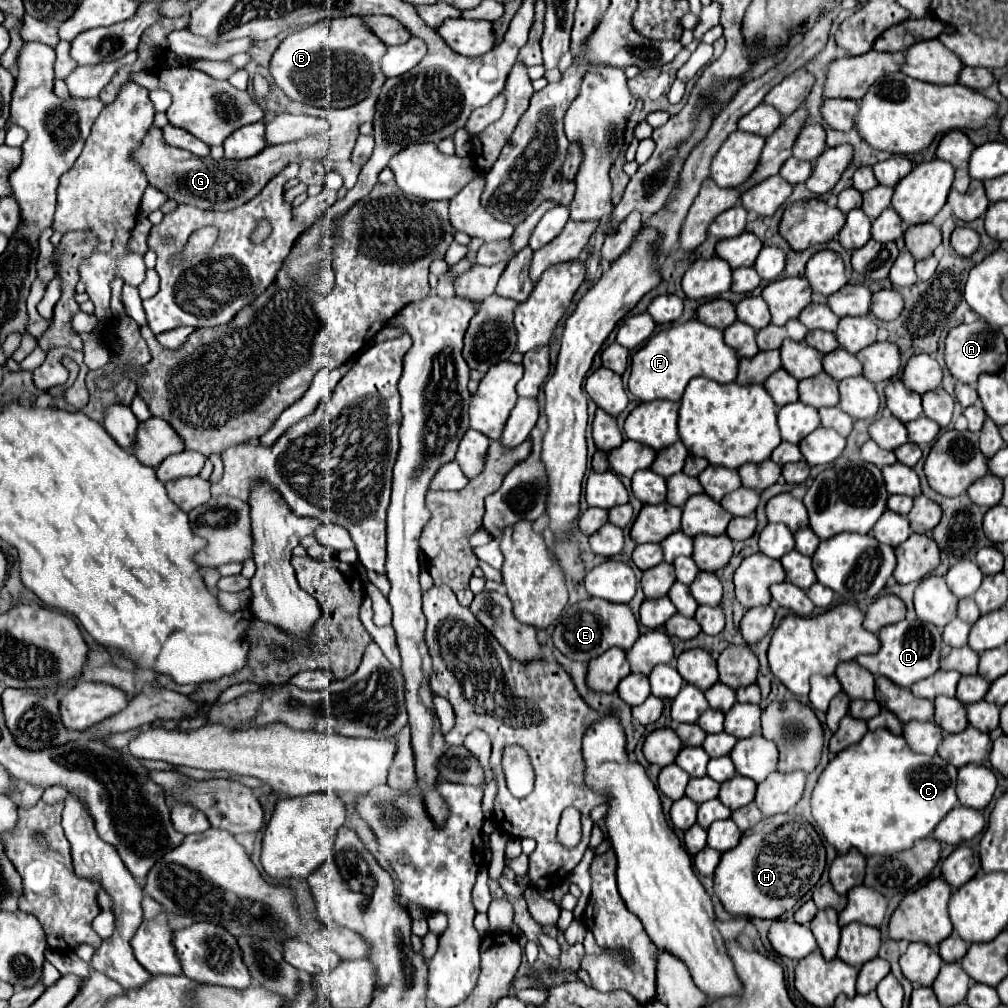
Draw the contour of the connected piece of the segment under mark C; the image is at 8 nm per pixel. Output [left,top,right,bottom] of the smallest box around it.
[811,728,957,856]

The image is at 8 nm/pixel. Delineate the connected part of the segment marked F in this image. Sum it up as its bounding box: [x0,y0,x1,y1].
[629,320,739,402]

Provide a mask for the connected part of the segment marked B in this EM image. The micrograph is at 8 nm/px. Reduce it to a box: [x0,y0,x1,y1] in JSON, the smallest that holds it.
[271,16,387,108]

